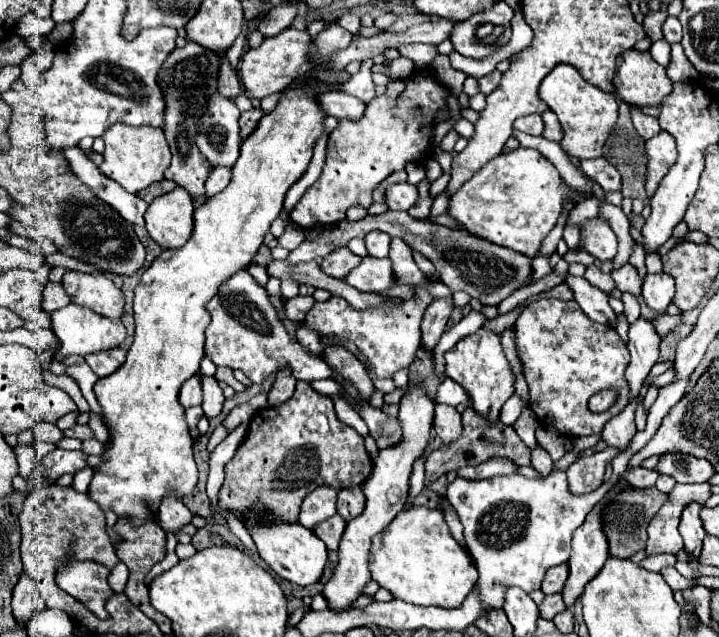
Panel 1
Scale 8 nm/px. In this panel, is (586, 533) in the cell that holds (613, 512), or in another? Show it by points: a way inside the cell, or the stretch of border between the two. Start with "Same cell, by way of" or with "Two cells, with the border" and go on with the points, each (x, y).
Two cells, with the border (609, 558), (609, 545), (607, 544), (606, 535), (602, 531), (602, 509), (612, 497), (615, 497), (615, 494), (629, 486)

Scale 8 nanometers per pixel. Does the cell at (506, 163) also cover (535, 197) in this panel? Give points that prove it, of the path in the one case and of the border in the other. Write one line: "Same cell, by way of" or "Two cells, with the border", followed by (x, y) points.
Same cell, by way of (528, 190)

